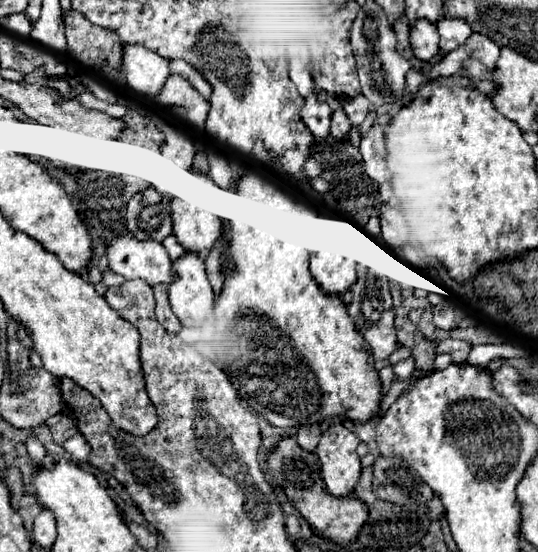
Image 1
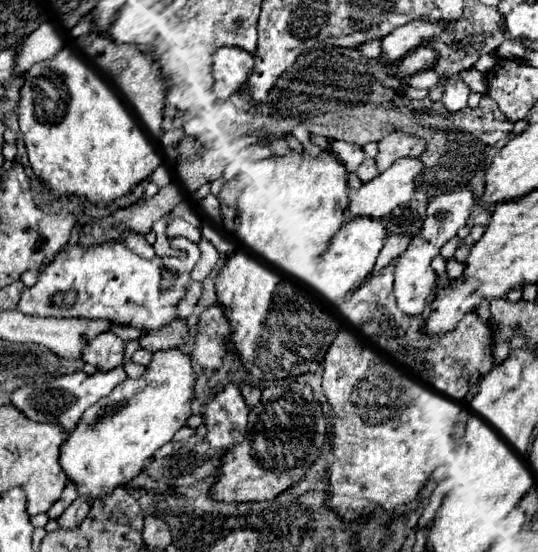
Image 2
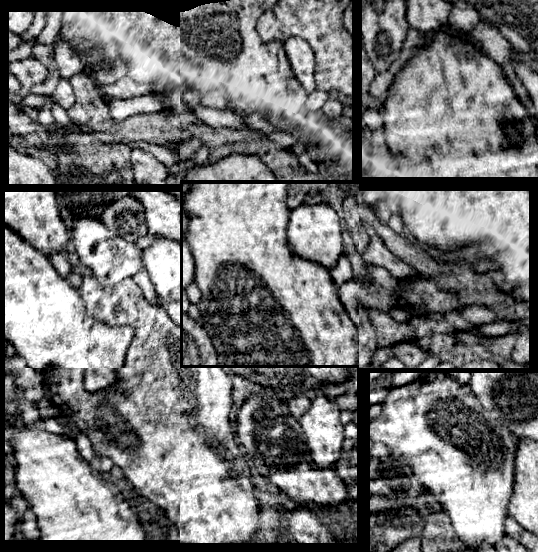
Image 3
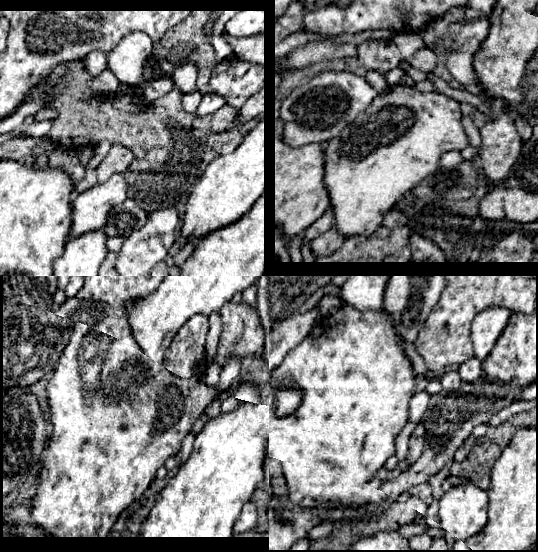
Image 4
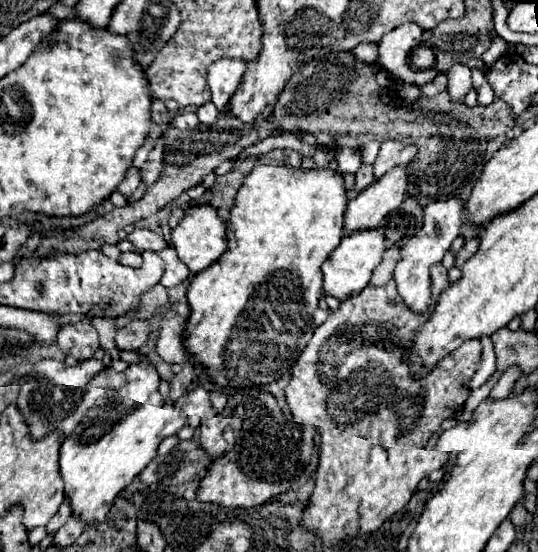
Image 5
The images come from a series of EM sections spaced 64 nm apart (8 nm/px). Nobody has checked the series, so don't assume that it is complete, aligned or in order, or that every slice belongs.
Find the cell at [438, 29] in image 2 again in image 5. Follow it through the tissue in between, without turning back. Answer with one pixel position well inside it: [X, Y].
[392, 50]

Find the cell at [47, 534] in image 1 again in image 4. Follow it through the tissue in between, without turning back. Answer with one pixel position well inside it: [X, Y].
[249, 517]

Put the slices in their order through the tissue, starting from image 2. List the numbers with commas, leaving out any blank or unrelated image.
2, 5, 4, 3, 1

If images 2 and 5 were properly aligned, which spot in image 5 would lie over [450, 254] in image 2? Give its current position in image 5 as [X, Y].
[451, 262]

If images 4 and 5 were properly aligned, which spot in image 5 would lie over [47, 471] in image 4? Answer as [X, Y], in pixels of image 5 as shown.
[308, 484]

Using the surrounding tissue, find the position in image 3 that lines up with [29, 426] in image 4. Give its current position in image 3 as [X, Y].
[247, 415]

